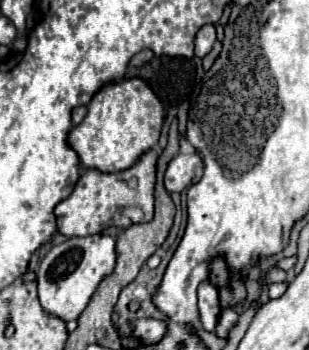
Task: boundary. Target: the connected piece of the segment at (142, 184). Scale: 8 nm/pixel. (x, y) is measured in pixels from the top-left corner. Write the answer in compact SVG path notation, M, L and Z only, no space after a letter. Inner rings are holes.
M148 150L138 158L134 166L122 172L100 172L94 168L84 170L74 186L74 192L54 208L58 232L72 238L72 236L98 234L108 226L128 228L134 224L134 220L128 216L128 212L134 208L142 212L140 222L150 222L152 210L154 210L156 160L158 160L158 154L154 150Z

